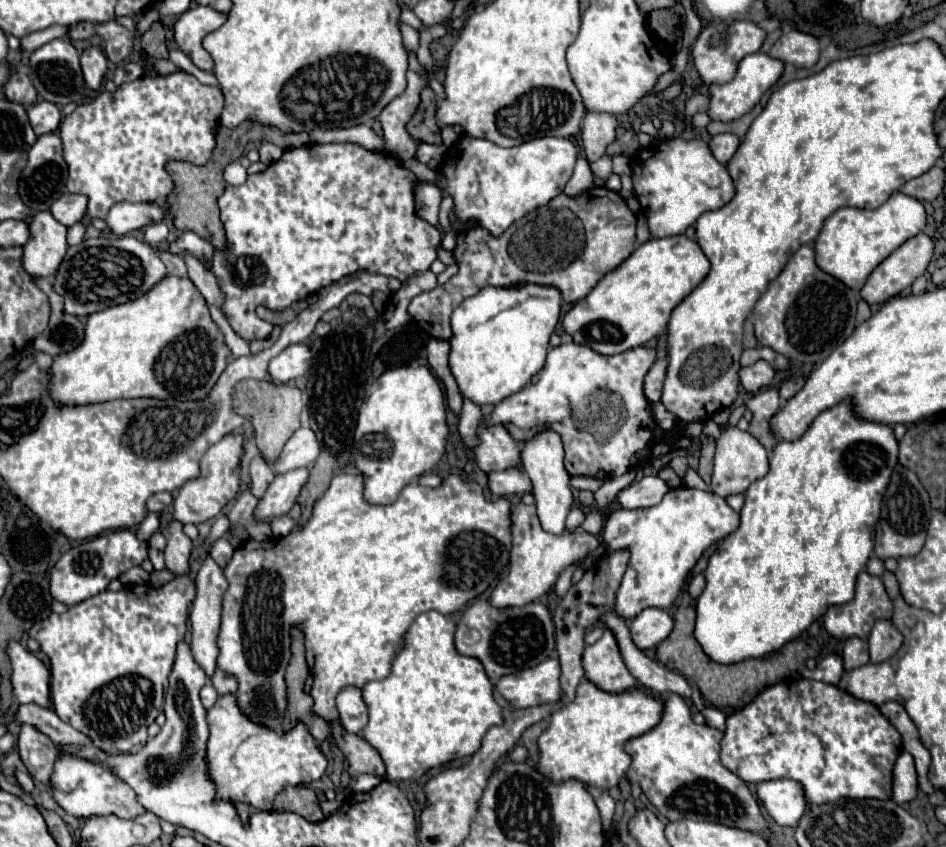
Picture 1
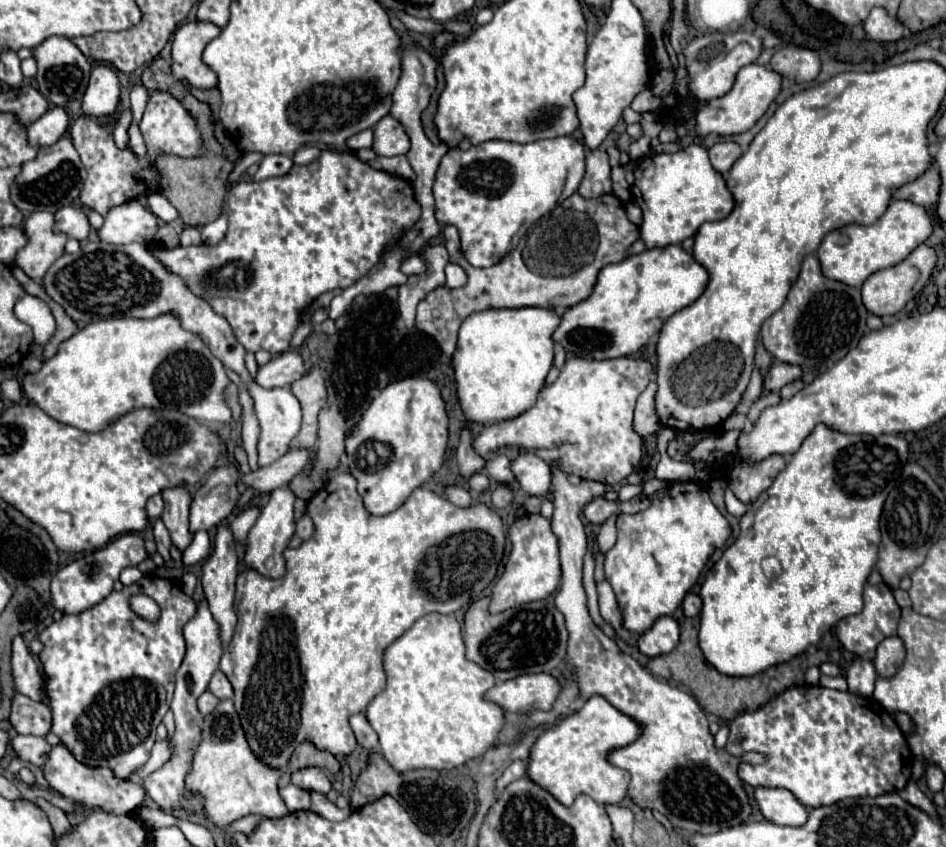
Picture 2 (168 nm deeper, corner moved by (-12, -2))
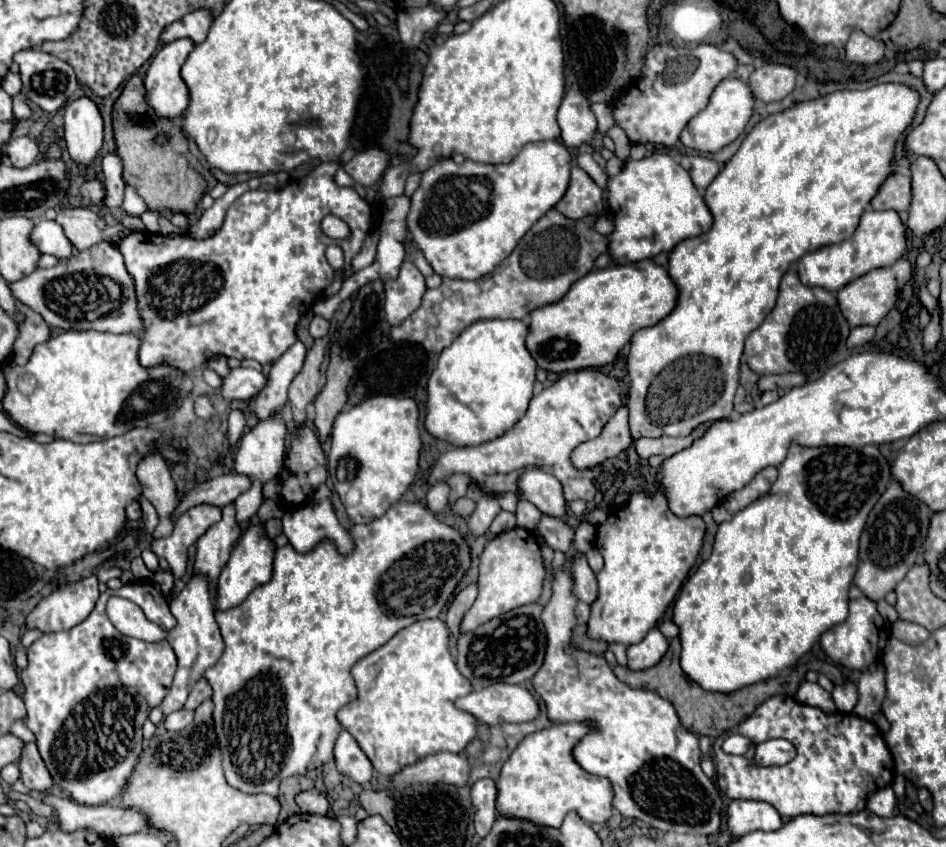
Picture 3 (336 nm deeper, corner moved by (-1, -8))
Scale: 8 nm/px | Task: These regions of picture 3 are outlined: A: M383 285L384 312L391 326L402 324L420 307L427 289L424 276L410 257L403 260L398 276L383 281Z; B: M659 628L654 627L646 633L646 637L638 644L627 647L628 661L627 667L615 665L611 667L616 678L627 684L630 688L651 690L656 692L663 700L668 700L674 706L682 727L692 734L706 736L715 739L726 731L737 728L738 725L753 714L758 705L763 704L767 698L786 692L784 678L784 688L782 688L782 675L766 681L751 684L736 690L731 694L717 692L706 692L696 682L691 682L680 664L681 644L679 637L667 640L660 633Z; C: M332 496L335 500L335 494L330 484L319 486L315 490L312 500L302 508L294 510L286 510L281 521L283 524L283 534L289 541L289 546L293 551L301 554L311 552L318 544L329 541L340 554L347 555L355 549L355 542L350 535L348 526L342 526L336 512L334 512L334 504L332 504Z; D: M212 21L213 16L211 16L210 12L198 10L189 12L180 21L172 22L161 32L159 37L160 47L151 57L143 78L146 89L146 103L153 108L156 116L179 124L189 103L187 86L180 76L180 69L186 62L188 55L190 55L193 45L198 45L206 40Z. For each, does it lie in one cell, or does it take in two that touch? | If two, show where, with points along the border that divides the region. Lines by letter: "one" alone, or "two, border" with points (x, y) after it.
A: one
B: two, border (669, 641), (665, 653), (652, 667), (641, 670), (631, 670), (626, 667)
C: one
D: two, border (193, 44), (188, 38), (181, 37), (160, 45)

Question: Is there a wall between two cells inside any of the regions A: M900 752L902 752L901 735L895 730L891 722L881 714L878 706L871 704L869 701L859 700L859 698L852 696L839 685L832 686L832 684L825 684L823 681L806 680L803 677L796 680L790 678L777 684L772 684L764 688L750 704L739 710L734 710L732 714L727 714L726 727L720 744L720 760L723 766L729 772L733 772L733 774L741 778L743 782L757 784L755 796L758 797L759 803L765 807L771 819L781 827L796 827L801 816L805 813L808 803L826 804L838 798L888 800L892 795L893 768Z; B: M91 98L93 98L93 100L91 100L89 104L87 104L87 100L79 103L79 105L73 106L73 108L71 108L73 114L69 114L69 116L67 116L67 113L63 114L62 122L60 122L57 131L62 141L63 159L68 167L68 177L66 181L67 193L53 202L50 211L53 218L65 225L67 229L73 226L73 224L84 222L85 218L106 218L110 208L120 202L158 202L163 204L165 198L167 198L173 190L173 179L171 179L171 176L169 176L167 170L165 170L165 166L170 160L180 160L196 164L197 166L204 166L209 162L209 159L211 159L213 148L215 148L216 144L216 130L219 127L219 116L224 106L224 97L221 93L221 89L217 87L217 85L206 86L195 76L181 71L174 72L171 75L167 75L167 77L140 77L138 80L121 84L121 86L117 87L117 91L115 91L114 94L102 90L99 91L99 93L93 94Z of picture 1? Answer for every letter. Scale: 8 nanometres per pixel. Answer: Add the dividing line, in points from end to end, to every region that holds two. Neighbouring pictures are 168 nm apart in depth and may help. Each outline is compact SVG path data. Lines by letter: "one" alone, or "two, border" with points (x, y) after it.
A: two, border (757, 784), (768, 779), (794, 779), (800, 785), (807, 803)
B: two, border (67, 192), (78, 193), (86, 197), (85, 214), (87, 217)

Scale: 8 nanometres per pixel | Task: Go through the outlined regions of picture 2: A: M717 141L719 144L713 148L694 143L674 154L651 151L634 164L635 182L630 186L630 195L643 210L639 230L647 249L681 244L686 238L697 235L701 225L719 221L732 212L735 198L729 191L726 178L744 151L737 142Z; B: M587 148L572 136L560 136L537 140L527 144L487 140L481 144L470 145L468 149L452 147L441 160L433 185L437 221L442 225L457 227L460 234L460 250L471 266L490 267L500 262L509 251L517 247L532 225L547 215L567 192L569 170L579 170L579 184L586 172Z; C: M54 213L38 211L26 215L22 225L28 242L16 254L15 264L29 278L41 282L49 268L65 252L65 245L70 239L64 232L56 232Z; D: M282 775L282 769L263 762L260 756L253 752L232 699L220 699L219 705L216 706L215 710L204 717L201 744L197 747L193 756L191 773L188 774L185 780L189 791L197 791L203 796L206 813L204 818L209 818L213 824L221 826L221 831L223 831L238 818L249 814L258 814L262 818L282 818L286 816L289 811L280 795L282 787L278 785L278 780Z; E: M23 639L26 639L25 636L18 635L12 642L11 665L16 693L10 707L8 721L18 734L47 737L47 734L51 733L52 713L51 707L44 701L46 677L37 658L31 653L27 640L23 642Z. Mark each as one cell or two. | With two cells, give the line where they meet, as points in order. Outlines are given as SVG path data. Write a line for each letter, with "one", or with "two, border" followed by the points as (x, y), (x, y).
A: two, border (707, 146), (710, 163), (725, 178)
B: one
C: one
D: one
E: two, border (16, 693), (20, 692), (32, 699), (43, 701)

